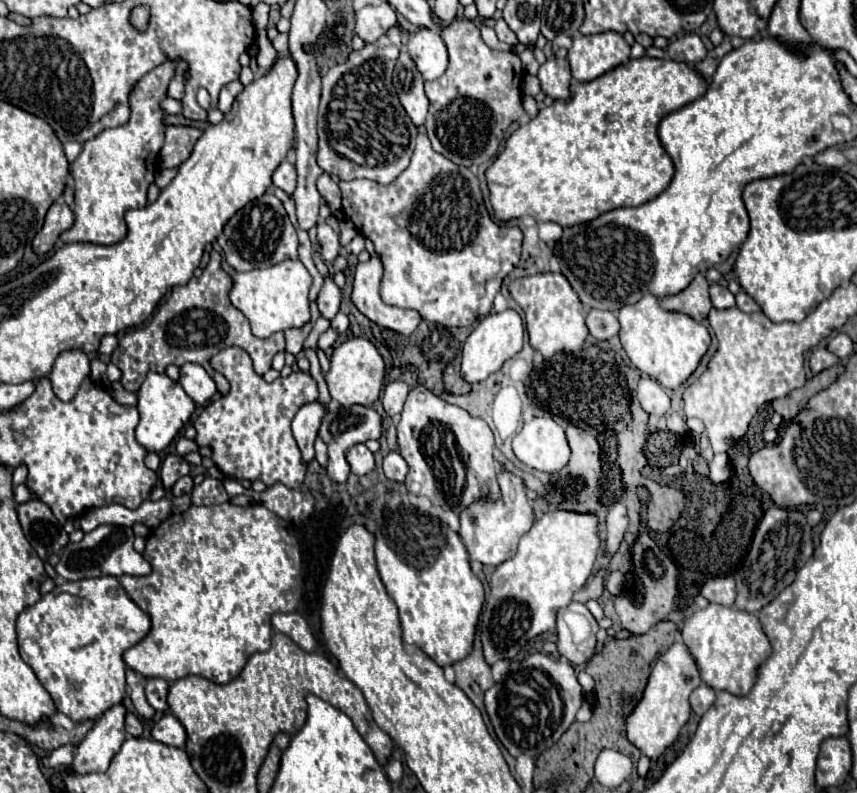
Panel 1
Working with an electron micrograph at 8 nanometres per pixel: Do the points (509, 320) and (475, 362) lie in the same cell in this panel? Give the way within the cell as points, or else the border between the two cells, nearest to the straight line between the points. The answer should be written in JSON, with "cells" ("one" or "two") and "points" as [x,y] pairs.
{"cells":"one","points":[[485,351]]}

